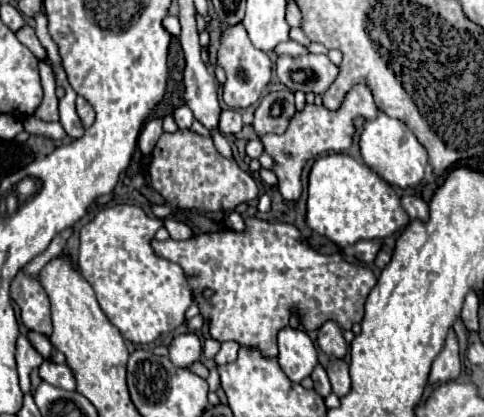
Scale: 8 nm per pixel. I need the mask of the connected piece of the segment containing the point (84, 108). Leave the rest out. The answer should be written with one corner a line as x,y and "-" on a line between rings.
82,96
76,98
76,112
78,112
84,128
90,128
94,124
94,110
92,110
92,106

